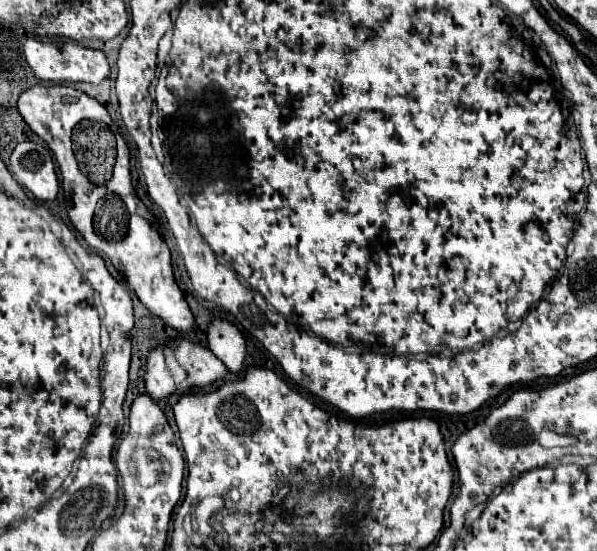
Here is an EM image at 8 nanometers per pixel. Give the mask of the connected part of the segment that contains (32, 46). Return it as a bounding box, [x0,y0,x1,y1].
[23,38,109,86]

